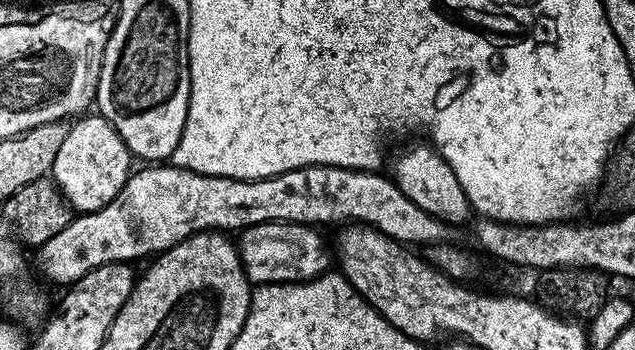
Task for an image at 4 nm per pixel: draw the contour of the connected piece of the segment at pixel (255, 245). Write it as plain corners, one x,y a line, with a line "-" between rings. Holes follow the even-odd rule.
257,223
237,236
236,248
251,284
307,283
327,270
321,230
305,223
-
239,238
239,239
238,239

